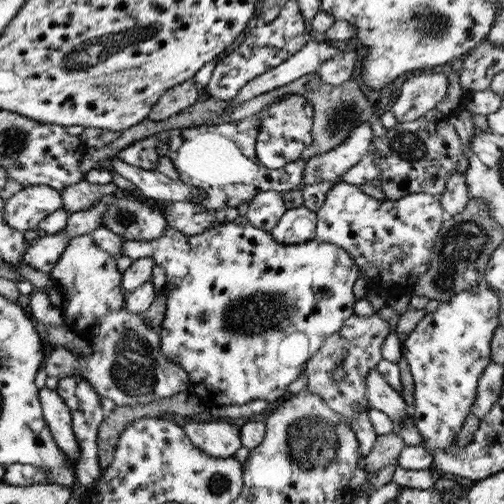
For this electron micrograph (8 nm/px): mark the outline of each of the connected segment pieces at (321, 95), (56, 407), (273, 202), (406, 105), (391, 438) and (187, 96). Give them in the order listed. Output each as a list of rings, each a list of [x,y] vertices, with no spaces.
[[[307,74],[289,82],[289,94],[301,94],[307,98],[313,106],[313,118],[310,128],[311,145],[304,148],[300,158],[304,161],[317,154],[323,154],[331,149],[335,149],[361,121],[370,121],[373,118],[373,111],[367,98],[363,95],[363,90],[359,88],[355,80],[349,80],[339,86],[329,86],[318,80],[313,74]]]
[[[39,389],[38,400],[43,420],[58,450],[65,453],[65,457],[75,460],[79,454],[79,445],[71,428],[69,409],[53,389]]]
[[[258,192],[247,201],[247,211],[244,217],[255,228],[270,231],[285,211],[282,193]]]
[[[444,72],[411,76],[400,86],[395,102],[390,106],[397,123],[409,122],[435,108],[447,94],[447,78]]]
[[[393,432],[376,435],[369,454],[363,458],[363,468],[368,474],[371,474],[379,470],[381,466],[387,466],[387,464],[395,462],[404,445],[402,438]]]
[[[192,78],[181,84],[175,84],[175,86],[165,90],[157,99],[157,102],[147,113],[146,119],[151,120],[151,122],[165,120],[195,103],[198,94],[199,90],[195,88]]]

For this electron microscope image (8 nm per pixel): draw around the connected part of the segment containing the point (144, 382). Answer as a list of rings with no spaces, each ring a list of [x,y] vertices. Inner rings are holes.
[[[57,208],[39,220],[36,227],[43,234],[57,234],[59,230],[64,230],[69,235],[65,249],[50,268],[48,276],[52,284],[63,292],[65,304],[57,307],[61,308],[67,320],[64,326],[87,338],[91,352],[77,360],[62,346],[49,350],[43,362],[46,375],[57,379],[81,375],[91,383],[97,395],[109,398],[116,406],[145,404],[190,388],[183,367],[169,361],[159,351],[157,330],[145,323],[142,314],[125,309],[122,273],[117,270],[116,258],[99,248],[89,233],[71,237],[68,221],[68,213],[63,208]]]

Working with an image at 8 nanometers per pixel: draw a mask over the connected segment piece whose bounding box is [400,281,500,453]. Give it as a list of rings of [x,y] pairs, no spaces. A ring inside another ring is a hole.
[[[485,281],[473,285],[464,291],[458,292],[448,301],[439,303],[437,309],[426,313],[415,328],[400,342],[401,354],[406,358],[409,372],[413,380],[413,425],[421,438],[425,440],[425,448],[433,453],[433,450],[449,448],[454,444],[457,433],[461,430],[461,424],[465,416],[469,414],[469,407],[475,399],[475,387],[479,374],[489,364],[490,340],[492,334],[500,324],[497,319],[499,314],[499,299],[495,291]]]

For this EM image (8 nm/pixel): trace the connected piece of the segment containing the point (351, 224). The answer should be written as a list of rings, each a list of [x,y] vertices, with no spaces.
[[[341,180],[327,190],[323,204],[314,213],[315,240],[337,245],[351,255],[367,283],[377,278],[377,284],[389,284],[395,294],[404,295],[411,294],[417,278],[427,269],[437,231],[445,219],[434,195],[415,193],[394,201],[377,200]]]

